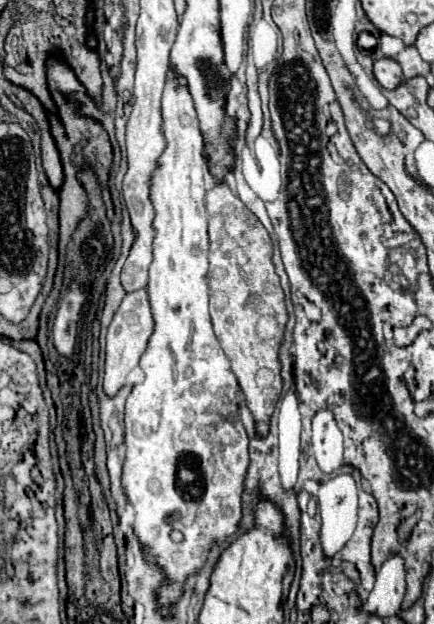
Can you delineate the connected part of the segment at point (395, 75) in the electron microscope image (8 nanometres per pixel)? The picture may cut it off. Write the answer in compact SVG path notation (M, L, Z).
M380 59L380 61L374 61L374 77L378 79L378 83L392 91L396 89L402 81L404 81L404 75L402 75L402 69L400 65L394 61L394 59Z

